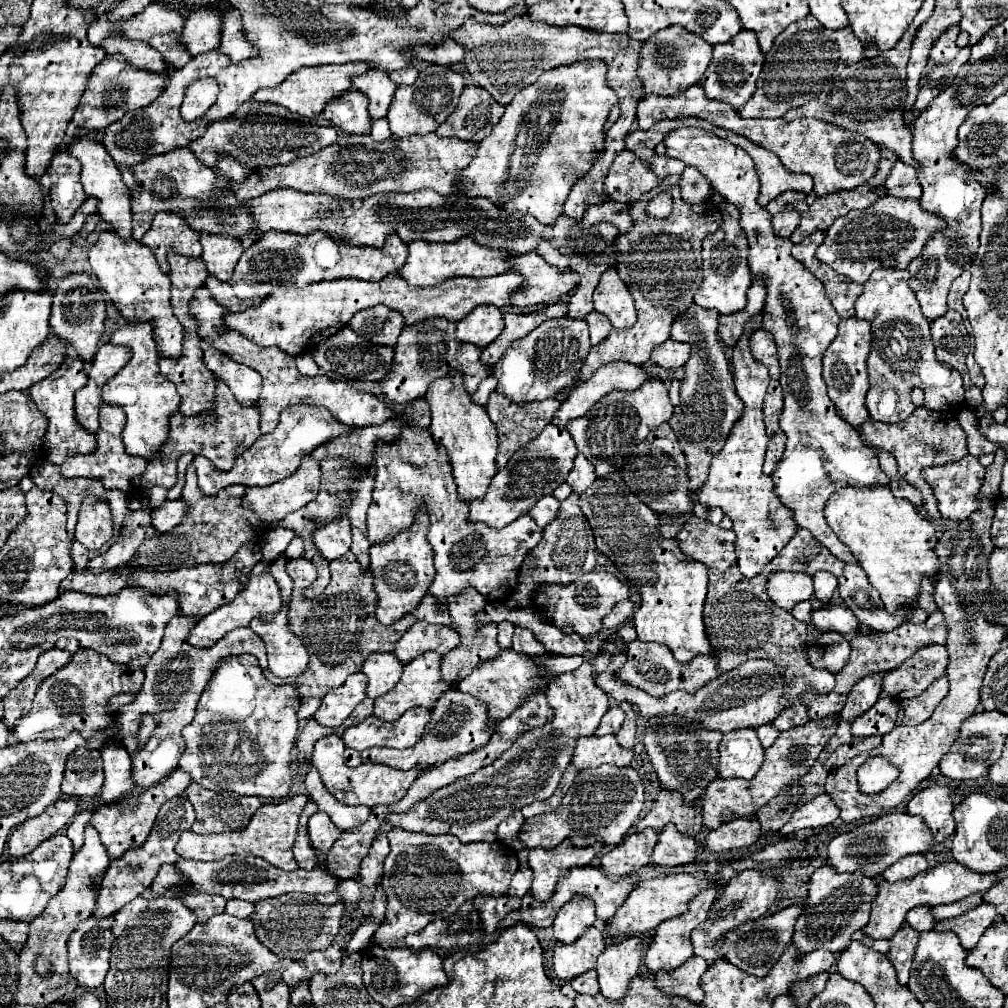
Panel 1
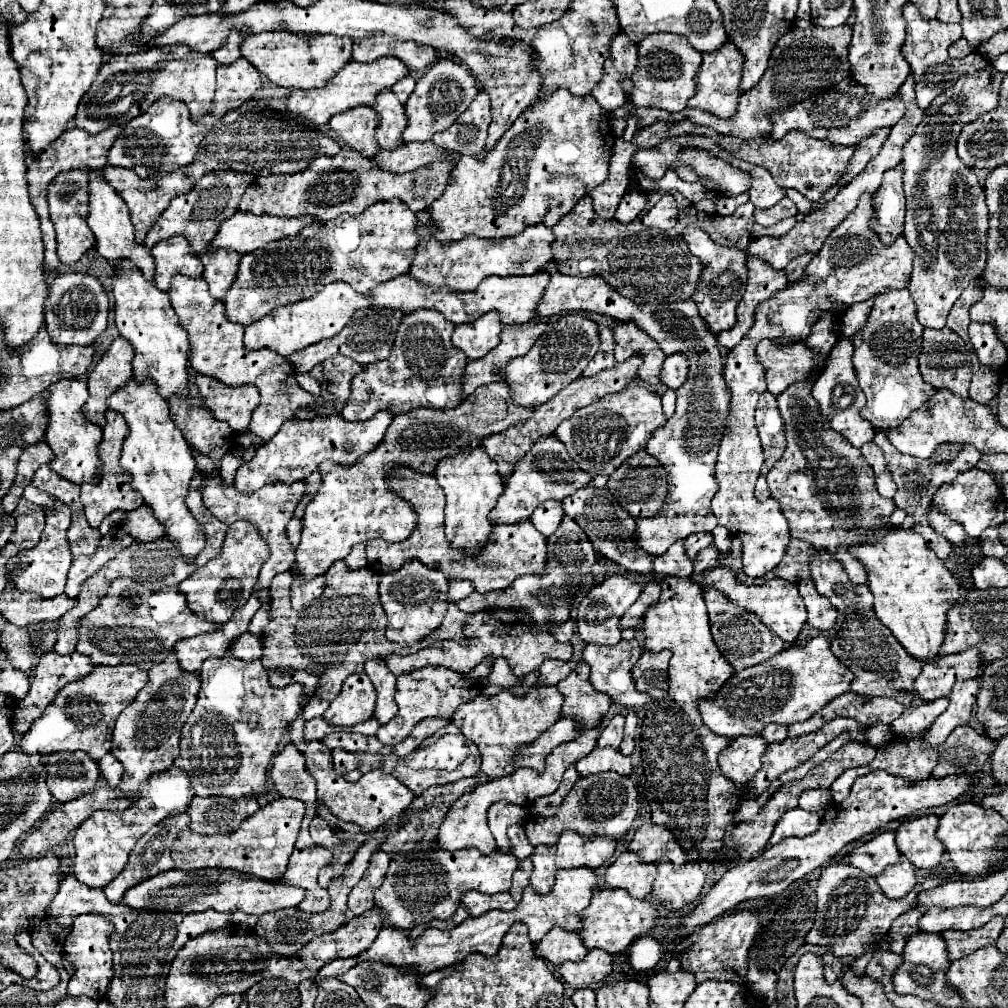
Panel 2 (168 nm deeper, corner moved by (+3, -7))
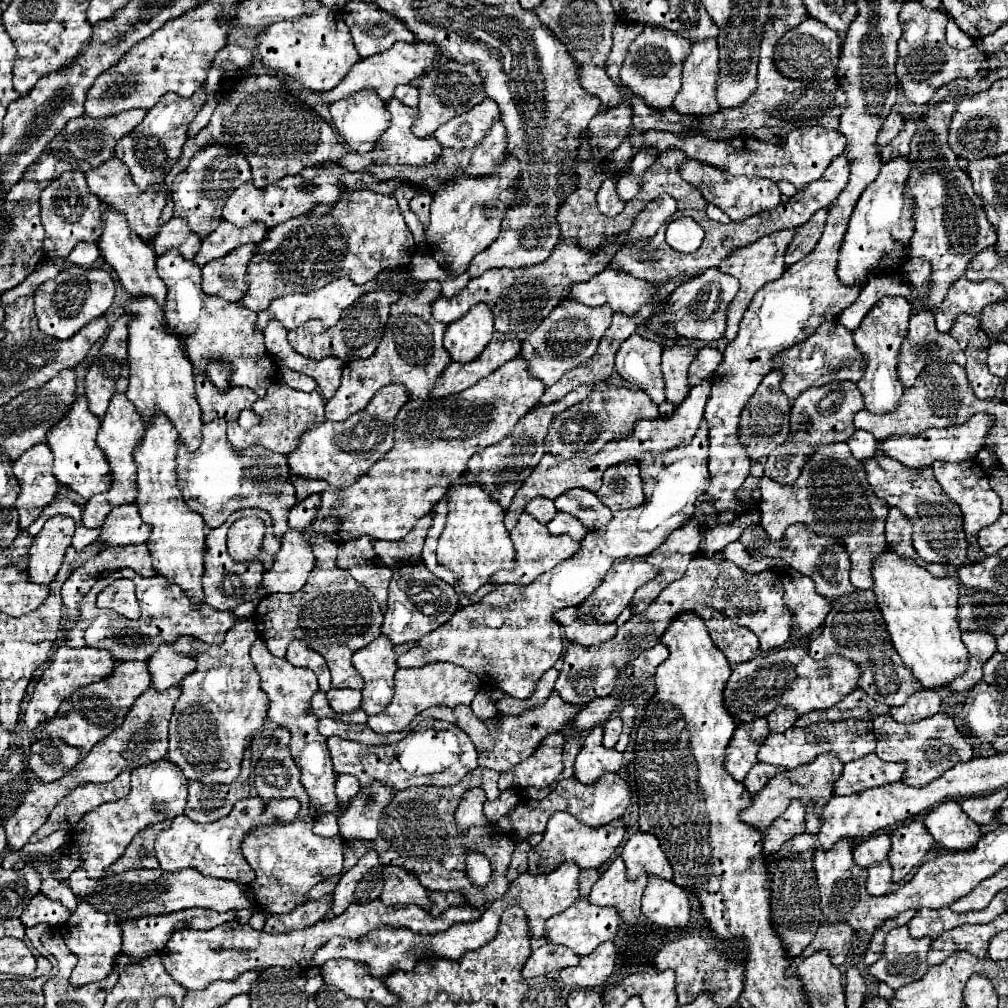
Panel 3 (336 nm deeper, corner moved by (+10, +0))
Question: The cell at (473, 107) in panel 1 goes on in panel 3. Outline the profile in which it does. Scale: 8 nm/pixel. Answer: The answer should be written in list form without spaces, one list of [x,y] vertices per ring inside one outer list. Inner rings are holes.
[[[484,99],[478,107],[472,107],[470,111],[450,119],[450,123],[444,123],[438,127],[434,137],[444,145],[452,149],[474,149],[482,143],[488,129],[500,119],[498,105],[492,99]]]

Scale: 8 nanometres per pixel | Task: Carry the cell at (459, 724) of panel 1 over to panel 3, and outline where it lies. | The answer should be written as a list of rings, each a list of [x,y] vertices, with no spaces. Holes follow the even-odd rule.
[[[426,719],[418,723],[402,741],[392,745],[360,745],[356,741],[346,741],[338,737],[330,737],[328,749],[334,763],[334,771],[338,775],[348,773],[354,775],[362,787],[370,787],[374,781],[386,787],[412,787],[412,785],[434,785],[434,787],[452,787],[464,779],[468,771],[478,767],[478,753],[470,737],[456,725],[442,723],[442,727],[434,729],[428,725],[440,723],[434,719]]]

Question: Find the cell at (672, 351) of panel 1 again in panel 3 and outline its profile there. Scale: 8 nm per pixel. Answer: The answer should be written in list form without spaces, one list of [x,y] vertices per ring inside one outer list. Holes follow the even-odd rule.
[[[680,343],[672,347],[664,347],[662,351],[662,373],[666,381],[666,397],[674,405],[680,405],[690,391],[688,367],[696,355],[698,355],[698,347],[680,345]]]

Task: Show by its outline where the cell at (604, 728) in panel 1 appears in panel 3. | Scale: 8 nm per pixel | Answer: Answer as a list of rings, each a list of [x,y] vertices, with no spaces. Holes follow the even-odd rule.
[[[614,715],[604,723],[604,745],[608,749],[614,747],[618,743],[620,733],[622,733],[622,719],[618,715]]]

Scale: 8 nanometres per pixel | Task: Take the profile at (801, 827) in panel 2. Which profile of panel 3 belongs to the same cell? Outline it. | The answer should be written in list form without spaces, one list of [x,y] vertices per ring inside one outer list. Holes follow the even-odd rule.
[[[792,803],[768,829],[764,835],[764,849],[768,853],[778,853],[786,841],[804,833],[804,807],[800,803]]]

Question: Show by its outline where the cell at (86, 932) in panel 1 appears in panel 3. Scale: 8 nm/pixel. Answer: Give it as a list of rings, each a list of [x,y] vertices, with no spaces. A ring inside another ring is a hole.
[[[80,901],[78,909],[70,915],[66,925],[62,927],[62,937],[68,949],[78,957],[78,963],[70,977],[70,983],[74,987],[102,981],[112,971],[114,959],[122,953],[122,929],[118,925],[118,917],[114,913],[98,913],[86,901]]]

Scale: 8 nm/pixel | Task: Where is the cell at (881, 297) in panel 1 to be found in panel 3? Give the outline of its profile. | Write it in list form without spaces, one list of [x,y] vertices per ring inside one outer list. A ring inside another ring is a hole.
[[[884,297],[872,307],[866,319],[862,319],[860,327],[852,333],[856,347],[862,351],[862,355],[866,355],[866,371],[864,371],[864,377],[858,381],[858,389],[870,413],[890,413],[894,411],[894,407],[902,397],[902,385],[898,381],[896,361],[898,361],[902,339],[906,337],[910,315],[912,315],[912,305],[906,299]]]

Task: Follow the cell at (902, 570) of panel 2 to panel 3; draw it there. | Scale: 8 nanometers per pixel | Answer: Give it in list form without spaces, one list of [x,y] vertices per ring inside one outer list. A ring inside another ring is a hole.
[[[884,551],[872,567],[874,577],[874,593],[878,599],[878,607],[884,615],[886,629],[890,633],[892,645],[902,657],[902,663],[912,671],[916,683],[920,683],[924,689],[940,689],[948,687],[956,677],[964,675],[968,669],[968,649],[962,643],[960,627],[958,627],[958,583],[950,577],[934,577],[924,567],[916,565],[912,559],[902,559],[894,555],[892,551]]]

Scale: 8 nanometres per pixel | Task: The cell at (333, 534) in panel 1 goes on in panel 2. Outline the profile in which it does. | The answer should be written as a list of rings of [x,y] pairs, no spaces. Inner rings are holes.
[[[499,380],[477,388],[461,406],[453,410],[415,408],[397,414],[389,424],[385,438],[351,466],[321,462],[319,472],[323,476],[323,484],[319,494],[305,510],[301,542],[295,550],[295,562],[299,570],[305,574],[305,578],[325,574],[335,560],[345,558],[355,544],[369,538],[385,538],[389,542],[405,540],[411,534],[417,516],[405,500],[389,492],[385,484],[387,472],[393,466],[411,466],[421,472],[433,472],[437,460],[447,458],[447,454],[455,454],[461,442],[465,442],[465,446],[479,446],[485,436],[523,422],[531,412],[533,408],[515,406],[509,388],[503,380]]]

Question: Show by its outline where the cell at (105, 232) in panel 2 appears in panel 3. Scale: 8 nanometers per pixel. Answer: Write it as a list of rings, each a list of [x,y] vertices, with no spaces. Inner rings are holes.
[[[102,207],[102,237],[98,241],[98,247],[102,251],[104,261],[116,271],[120,283],[124,289],[136,299],[136,297],[152,297],[160,307],[164,307],[166,301],[166,283],[156,273],[156,253],[142,241],[138,235],[134,235],[126,223],[124,215],[118,215],[118,211],[110,207]]]

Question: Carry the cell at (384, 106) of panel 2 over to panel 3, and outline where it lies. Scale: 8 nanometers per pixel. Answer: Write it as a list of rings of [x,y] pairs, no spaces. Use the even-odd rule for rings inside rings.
[[[396,97],[386,103],[386,109],[392,113],[392,121],[382,139],[378,139],[372,161],[378,165],[436,163],[442,155],[442,145],[438,141],[424,141],[412,133],[412,121],[418,117],[418,111],[406,107]]]

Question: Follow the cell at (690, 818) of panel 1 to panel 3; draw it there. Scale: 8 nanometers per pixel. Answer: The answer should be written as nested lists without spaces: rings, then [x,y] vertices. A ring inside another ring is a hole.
[[[636,833],[622,847],[622,861],[626,863],[628,879],[634,881],[642,873],[662,877],[666,881],[672,879],[672,867],[654,835]]]

